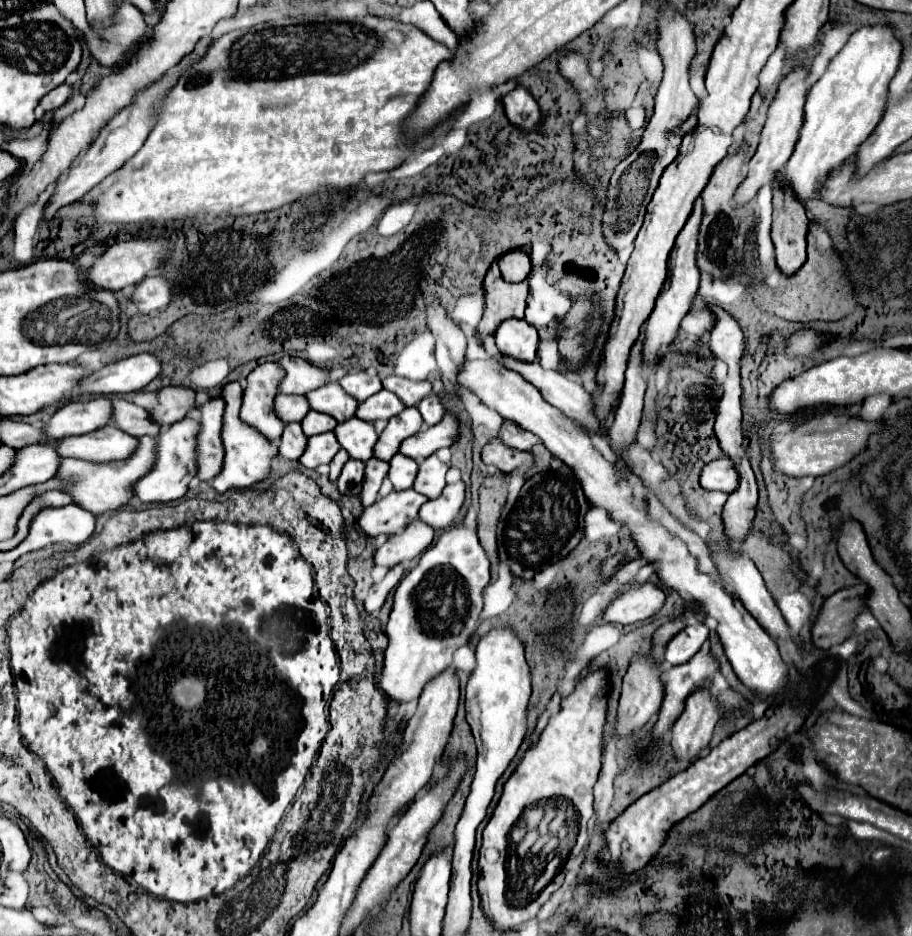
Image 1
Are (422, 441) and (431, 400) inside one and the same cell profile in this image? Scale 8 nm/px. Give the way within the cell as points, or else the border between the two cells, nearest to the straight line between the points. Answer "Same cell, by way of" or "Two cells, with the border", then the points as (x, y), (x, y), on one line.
Two cells, with the border (424, 426), (436, 426), (439, 422), (441, 422), (443, 416), (446, 413)

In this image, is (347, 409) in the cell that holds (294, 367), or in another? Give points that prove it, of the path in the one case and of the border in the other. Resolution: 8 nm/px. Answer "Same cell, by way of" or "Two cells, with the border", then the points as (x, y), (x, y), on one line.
Two cells, with the border (305, 395), (311, 393), (311, 390), (316, 390), (319, 389), (321, 386), (327, 385), (330, 381)

